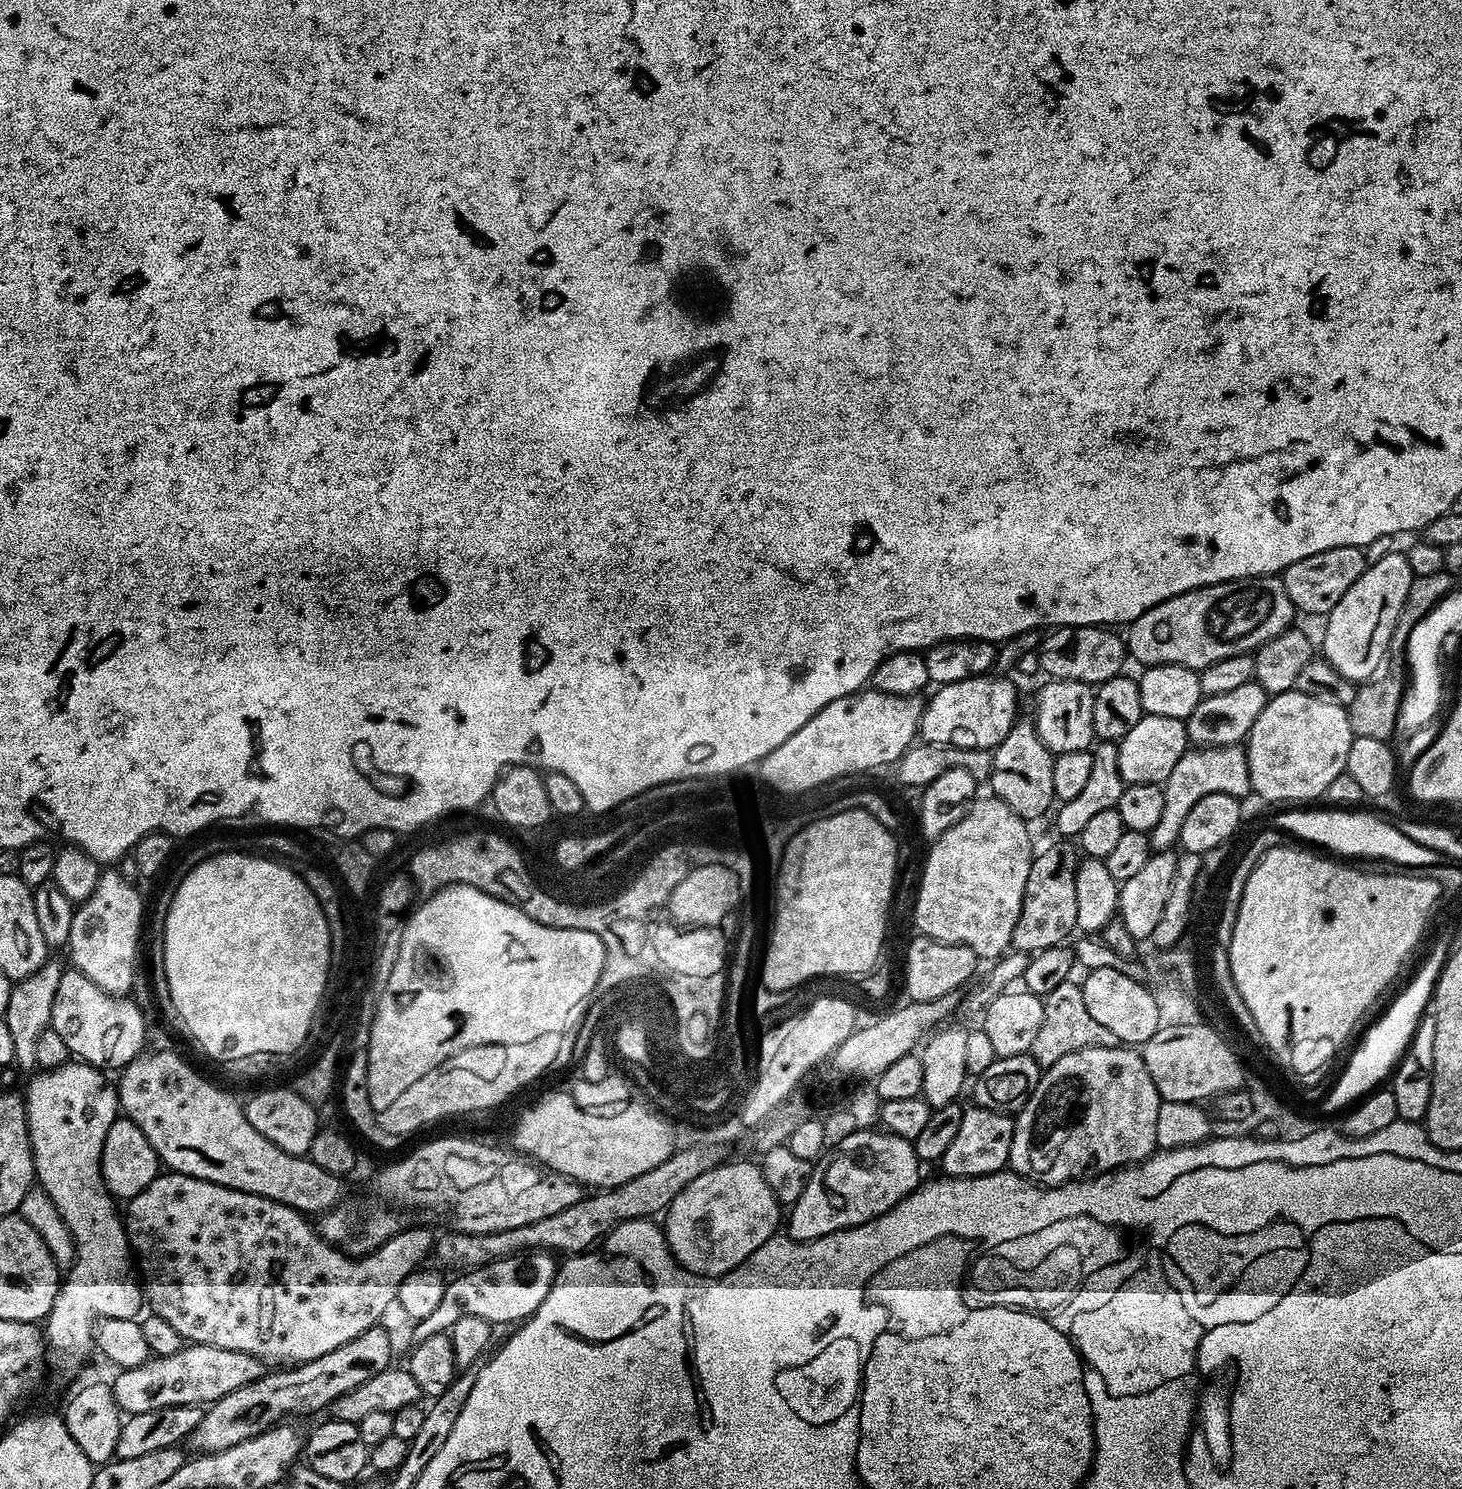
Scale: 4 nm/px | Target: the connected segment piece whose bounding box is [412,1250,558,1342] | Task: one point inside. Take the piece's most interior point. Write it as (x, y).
(510, 1289)

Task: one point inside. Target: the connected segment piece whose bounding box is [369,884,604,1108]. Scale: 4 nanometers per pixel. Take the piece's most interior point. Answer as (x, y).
(471, 968)

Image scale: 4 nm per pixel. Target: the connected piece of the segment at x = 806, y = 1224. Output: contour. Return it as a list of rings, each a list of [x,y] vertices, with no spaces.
[[[861,1127],[815,1161],[802,1198],[791,1204],[789,1216],[787,1213],[788,1239],[818,1240],[820,1236],[878,1219],[920,1187],[920,1168],[922,1161],[916,1157],[911,1140],[893,1132],[871,1132]]]

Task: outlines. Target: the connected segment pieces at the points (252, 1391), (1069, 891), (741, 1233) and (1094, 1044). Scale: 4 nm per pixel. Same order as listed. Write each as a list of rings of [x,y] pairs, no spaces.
[[[377,1326],[358,1334],[350,1342],[322,1354],[317,1360],[307,1360],[304,1364],[285,1367],[283,1370],[265,1371],[262,1378],[253,1384],[230,1390],[213,1404],[207,1405],[202,1422],[194,1426],[187,1443],[193,1444],[197,1453],[214,1453],[236,1446],[240,1442],[254,1438],[290,1417],[327,1409],[342,1394],[370,1382],[370,1378],[382,1374],[393,1363],[392,1340]]]
[[[1072,842],[1052,844],[1045,852],[1037,851],[1032,858],[1030,878],[1022,894],[1018,922],[1014,926],[1011,947],[1017,952],[1035,954],[1047,948],[1059,948],[1071,932],[1077,931],[1078,901],[1074,891],[1074,878],[1080,865],[1078,848]]]
[[[728,1163],[698,1174],[673,1198],[662,1220],[673,1258],[696,1276],[715,1278],[733,1272],[746,1258],[756,1255],[758,1246],[777,1235],[776,1227],[782,1224],[782,1205],[774,1198],[759,1163]]]
[[[1070,978],[1062,982],[1062,986],[1054,986],[1048,996],[1043,997],[1042,1027],[1034,1037],[1030,1055],[1041,1064],[1047,1066],[1058,1062],[1058,1058],[1066,1058],[1066,1054],[1074,1054],[1074,1050],[1083,1048],[1114,1048],[1120,1040],[1106,1026],[1101,1026],[1090,1010],[1086,1010],[1086,1001],[1082,998],[1080,984]]]

